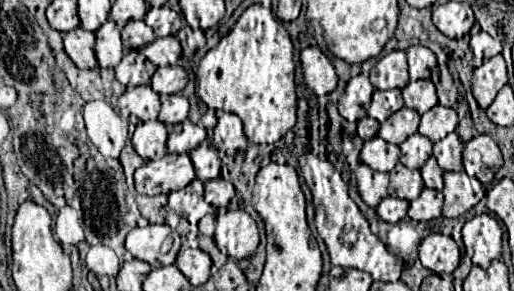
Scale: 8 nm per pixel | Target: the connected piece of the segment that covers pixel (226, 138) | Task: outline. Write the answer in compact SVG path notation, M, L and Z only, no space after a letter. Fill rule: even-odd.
M223 114L218 118L213 130L213 146L227 156L235 156L247 150L249 142L245 138L243 124L235 114Z

